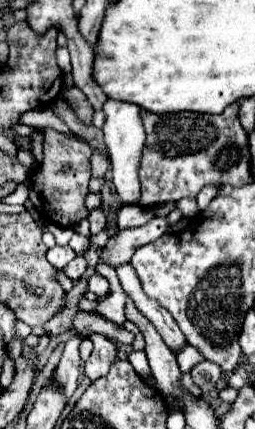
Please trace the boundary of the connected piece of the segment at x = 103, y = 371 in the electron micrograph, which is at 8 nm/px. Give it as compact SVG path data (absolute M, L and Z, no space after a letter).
M91 335L91 341L93 341L95 349L93 349L91 357L85 361L83 371L91 381L95 381L95 379L107 375L107 371L111 369L111 365L117 359L119 349L115 343L111 343L109 339L105 339L101 335Z

